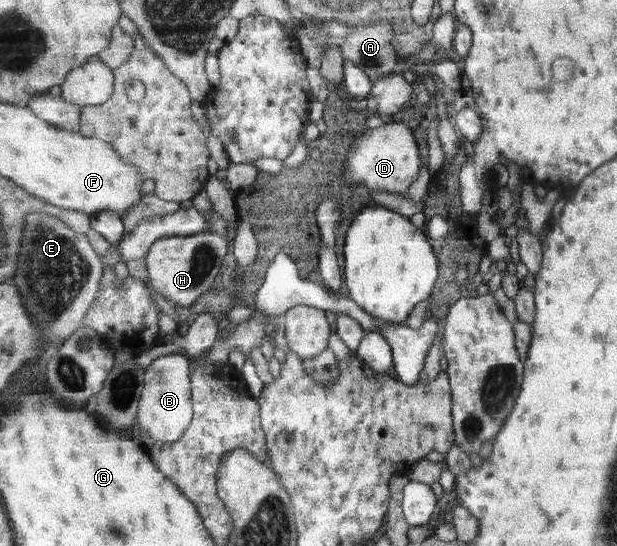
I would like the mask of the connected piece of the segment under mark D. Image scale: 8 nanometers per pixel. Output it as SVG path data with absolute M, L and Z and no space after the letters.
M396 119L381 127L365 129L354 139L344 170L346 184L362 184L370 190L383 190L408 196L409 189L421 178L422 158L412 130Z

